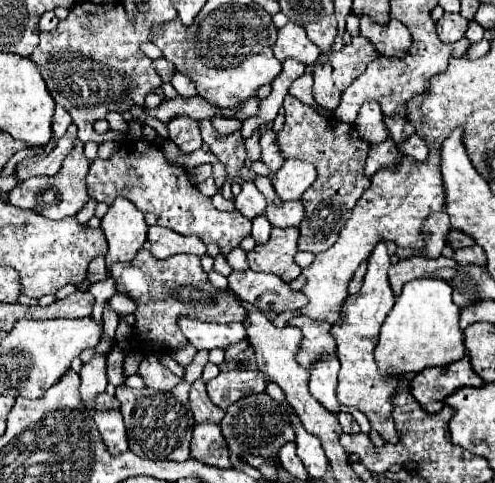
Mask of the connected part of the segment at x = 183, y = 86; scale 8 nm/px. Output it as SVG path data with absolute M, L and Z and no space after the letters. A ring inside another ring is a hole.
M175 74L173 76L173 80L171 80L171 84L173 84L173 88L183 96L183 98L189 98L189 96L193 96L193 94L197 94L197 90L195 90L195 84L193 84L193 80L189 78L189 76L185 76L185 74Z

